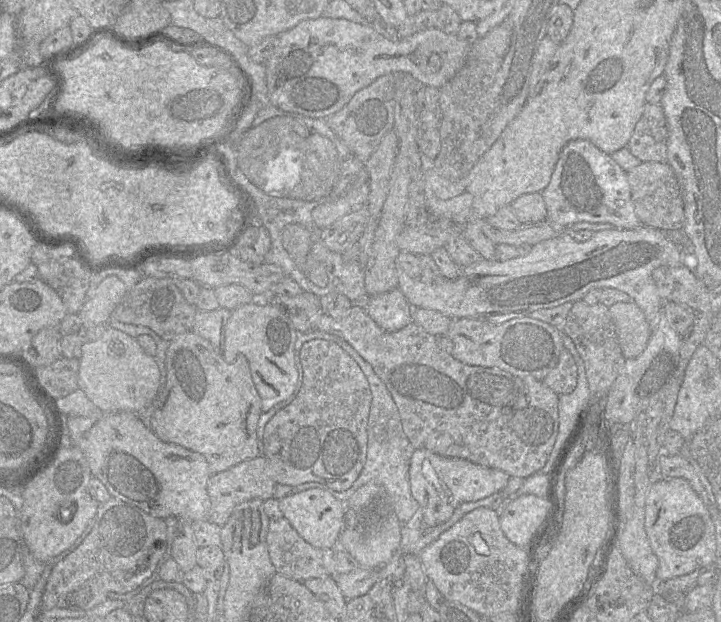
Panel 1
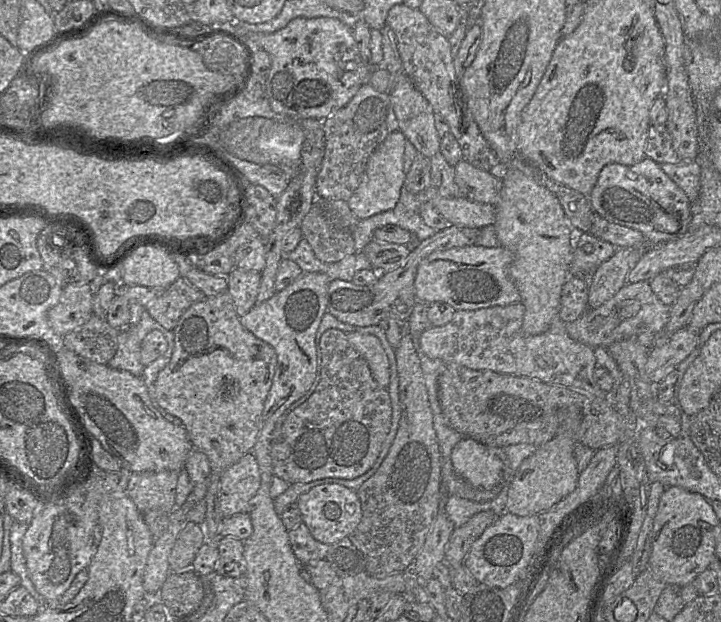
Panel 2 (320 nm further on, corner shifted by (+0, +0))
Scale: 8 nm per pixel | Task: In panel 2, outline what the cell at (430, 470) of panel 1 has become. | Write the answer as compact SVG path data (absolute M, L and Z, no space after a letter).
M462 438L452 449L455 473L478 490L491 490L505 476L504 448L488 447L474 439Z

